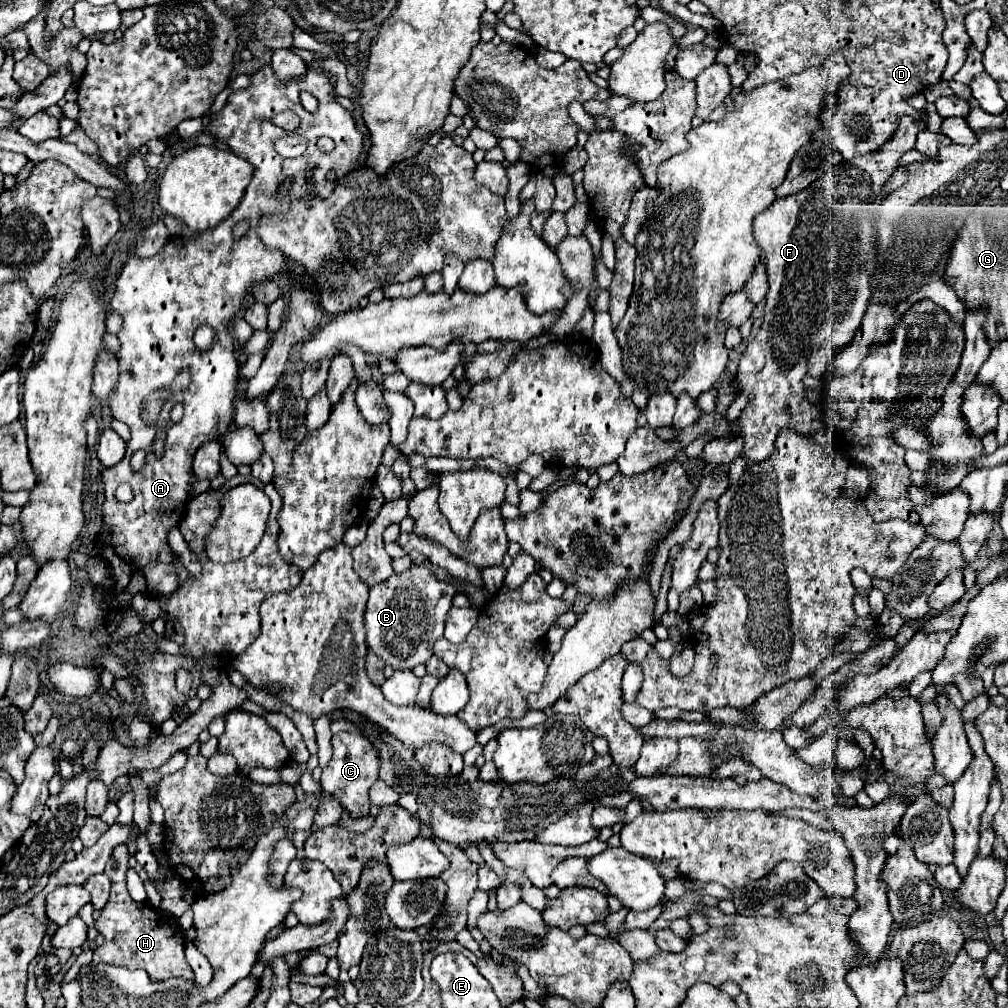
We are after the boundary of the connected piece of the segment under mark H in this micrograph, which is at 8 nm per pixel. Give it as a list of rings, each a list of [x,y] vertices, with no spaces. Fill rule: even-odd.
[[[120,845],[114,849],[104,873],[112,881],[112,893],[108,905],[102,909],[102,915],[96,919],[94,927],[100,935],[104,935],[104,943],[94,951],[94,963],[120,965],[128,969],[144,967],[144,971],[154,981],[166,981],[170,977],[194,979],[190,965],[184,959],[184,931],[180,929],[178,919],[168,915],[166,911],[154,909],[148,903],[136,903],[126,889],[126,871],[128,871],[128,849]]]

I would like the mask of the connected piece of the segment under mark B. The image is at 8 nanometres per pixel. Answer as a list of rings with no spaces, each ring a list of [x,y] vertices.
[[[412,565],[404,573],[394,573],[384,583],[370,589],[364,613],[366,643],[394,669],[414,669],[432,657],[436,639],[444,633],[444,619],[452,607],[456,589],[432,575],[426,567]]]

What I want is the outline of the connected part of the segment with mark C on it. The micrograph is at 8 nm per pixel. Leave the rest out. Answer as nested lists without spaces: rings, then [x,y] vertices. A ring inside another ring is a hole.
[[[338,719],[332,723],[332,747],[334,755],[328,763],[328,767],[322,771],[322,789],[332,793],[348,811],[354,819],[366,817],[370,813],[370,799],[368,799],[368,789],[374,781],[378,781],[378,771],[380,771],[380,753],[374,749],[370,739],[364,735],[364,731],[350,721]]]

